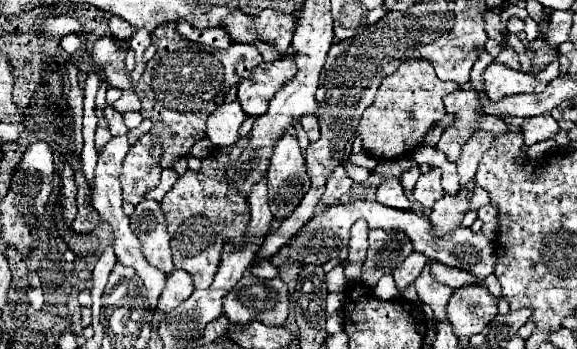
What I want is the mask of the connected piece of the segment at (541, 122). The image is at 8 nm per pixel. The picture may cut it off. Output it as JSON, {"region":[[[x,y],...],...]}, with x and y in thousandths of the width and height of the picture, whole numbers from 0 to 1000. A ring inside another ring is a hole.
{"region":[[[936,327],[936,332],[922,332],[922,338],[908,338],[908,361],[905,361],[905,384],[908,384],[908,427],[901,447],[894,456],[894,467],[901,473],[913,450],[913,433],[922,413],[939,407],[939,401],[953,401],[967,384],[971,361],[967,344],[960,344],[953,327]]]}

